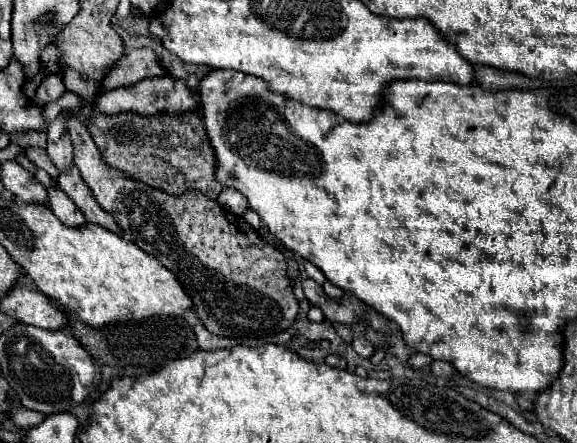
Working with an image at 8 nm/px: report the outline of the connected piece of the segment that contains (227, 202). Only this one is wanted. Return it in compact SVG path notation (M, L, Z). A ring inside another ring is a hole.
M223 190L223 192L219 194L219 204L221 204L225 210L233 212L233 214L243 214L245 208L247 208L245 198L243 198L237 190Z

